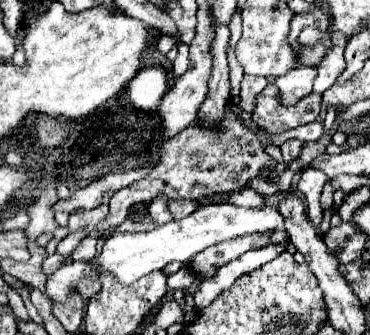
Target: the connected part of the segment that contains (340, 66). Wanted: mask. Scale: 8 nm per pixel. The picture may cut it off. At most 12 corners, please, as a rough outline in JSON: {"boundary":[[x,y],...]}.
{"boundary":[[332,34],[332,48],[318,64],[314,92],[326,92],[346,68],[346,42]]}

